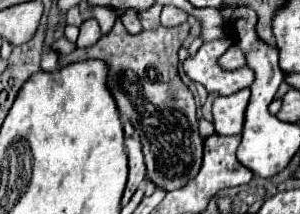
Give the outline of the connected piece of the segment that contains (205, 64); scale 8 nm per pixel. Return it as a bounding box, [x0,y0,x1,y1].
[183,22,253,96]

